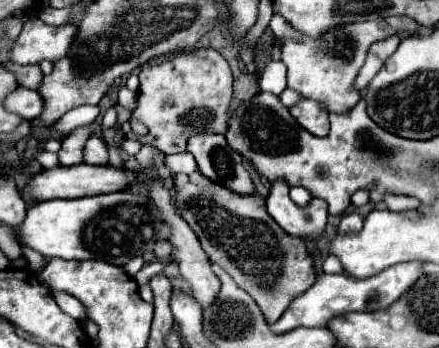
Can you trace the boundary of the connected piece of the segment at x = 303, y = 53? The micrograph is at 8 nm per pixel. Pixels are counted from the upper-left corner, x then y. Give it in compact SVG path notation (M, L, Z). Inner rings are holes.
M390 16L378 18L372 22L356 22L346 24L328 30L320 38L304 36L304 40L282 40L282 62L288 66L288 88L300 92L304 98L312 98L318 102L324 102L330 112L348 112L358 100L360 92L352 92L352 80L356 78L358 70L362 68L366 60L366 52L372 42L384 40L386 36L392 36L394 32L404 32L406 16ZM388 22L390 22L390 34L388 34Z

